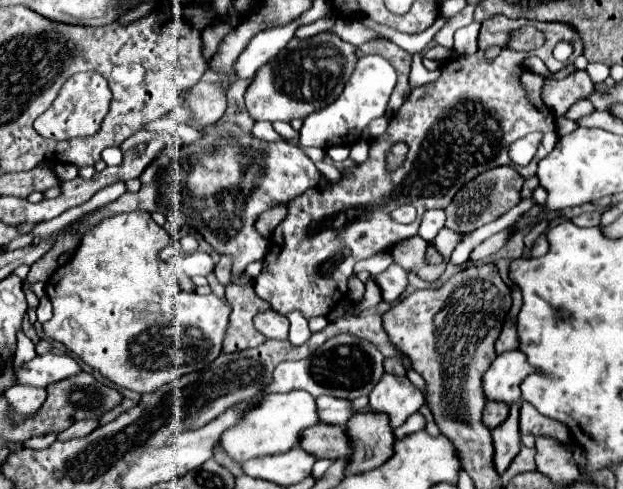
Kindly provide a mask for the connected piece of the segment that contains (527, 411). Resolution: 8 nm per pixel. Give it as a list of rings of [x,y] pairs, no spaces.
[[[521,402],[521,416],[519,416],[519,430],[521,434],[545,434],[545,436],[553,436],[565,444],[569,444],[571,432],[561,424],[555,422],[553,418],[547,418],[543,414],[539,414],[529,402]]]

